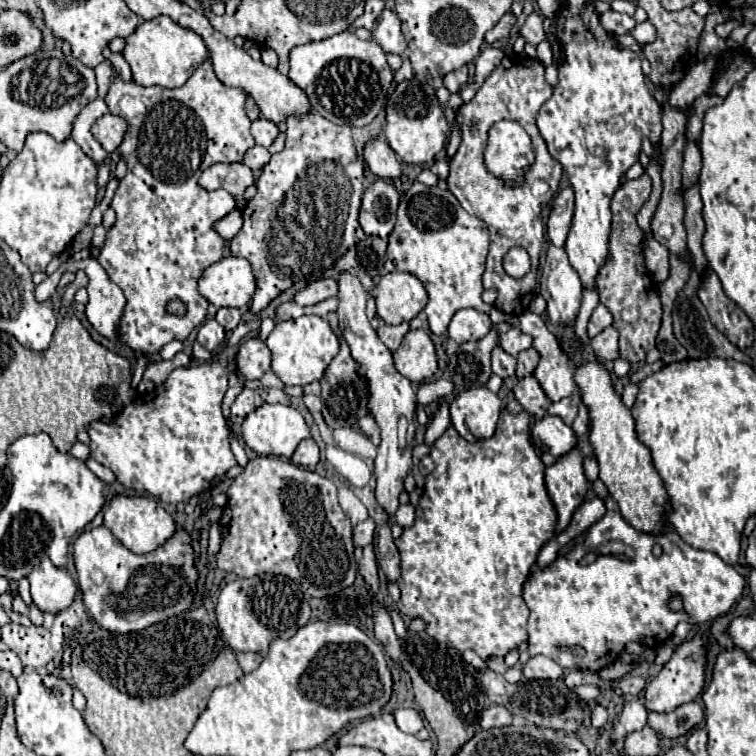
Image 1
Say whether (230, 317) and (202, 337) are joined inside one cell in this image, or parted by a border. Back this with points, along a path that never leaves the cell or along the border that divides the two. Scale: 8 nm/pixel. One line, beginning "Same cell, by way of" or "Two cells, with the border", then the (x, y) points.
Two cells, with the border (213, 317), (223, 326), (223, 329), (228, 334)

